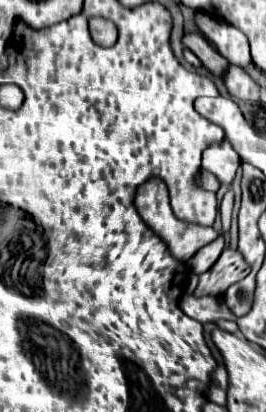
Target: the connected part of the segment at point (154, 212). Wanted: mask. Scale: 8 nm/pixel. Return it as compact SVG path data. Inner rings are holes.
M150 179L146 181L142 187L138 187L136 193L136 207L138 213L142 215L142 219L146 221L146 225L150 229L154 229L170 247L172 255L180 261L188 261L200 247L204 247L206 243L214 241L220 233L214 231L212 227L204 227L204 225L196 225L196 223L188 223L188 221L180 221L172 212L169 203L169 193L166 185L160 179Z

